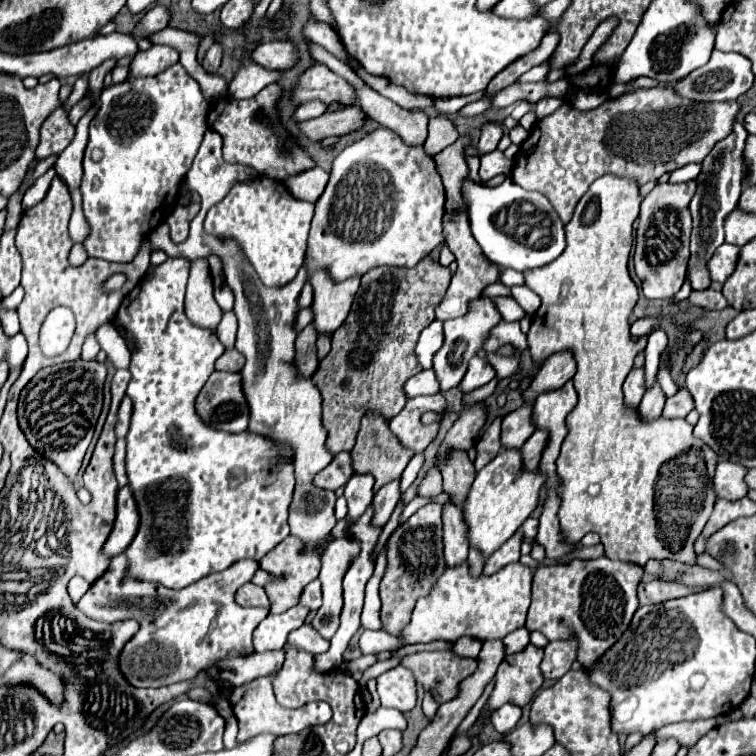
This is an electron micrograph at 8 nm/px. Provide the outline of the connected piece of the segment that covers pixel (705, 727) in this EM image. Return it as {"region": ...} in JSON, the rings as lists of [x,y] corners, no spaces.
{"region":[[[715,718],[693,720],[693,722],[677,722],[677,724],[665,724],[663,728],[657,730],[657,740],[677,738],[681,746],[693,746],[701,736],[705,736],[715,726],[717,726],[717,720]]]}

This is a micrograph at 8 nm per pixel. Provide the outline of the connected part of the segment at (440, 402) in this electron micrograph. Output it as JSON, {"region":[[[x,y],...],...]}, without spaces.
{"region":[[[443,394],[409,398],[405,408],[397,416],[393,416],[393,420],[389,420],[389,426],[405,448],[423,452],[437,436],[439,424],[421,424],[421,416],[425,410],[439,410],[441,414],[445,412],[445,406],[447,400],[443,398]]]}

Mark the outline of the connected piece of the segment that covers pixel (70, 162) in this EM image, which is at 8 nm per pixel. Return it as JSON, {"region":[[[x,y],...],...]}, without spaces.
{"region":[[[97,104],[89,108],[89,112],[77,122],[77,134],[73,142],[61,152],[61,156],[55,162],[57,176],[61,176],[69,188],[77,188],[81,184],[81,176],[83,176],[81,162],[83,162],[83,150],[87,146],[87,128],[95,114],[97,114]]]}

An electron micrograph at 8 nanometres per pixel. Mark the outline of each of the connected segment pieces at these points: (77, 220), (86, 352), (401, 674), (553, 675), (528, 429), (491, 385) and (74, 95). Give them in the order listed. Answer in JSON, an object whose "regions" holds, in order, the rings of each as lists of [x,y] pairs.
{"regions":[[[[80,189],[71,191],[70,195],[73,200],[73,214],[71,214],[71,222],[69,222],[69,234],[71,234],[73,242],[83,242],[89,236],[89,224],[85,222],[85,216],[83,216]]],[[[91,332],[91,334],[85,338],[81,358],[83,358],[83,360],[93,360],[93,358],[97,356],[97,352],[99,352],[99,342],[97,342],[97,338],[95,338],[95,332]]],[[[397,666],[387,670],[377,678],[377,692],[381,696],[381,706],[397,708],[401,712],[409,712],[417,702],[415,678],[405,666]]],[[[555,640],[545,646],[541,672],[545,680],[559,680],[575,662],[575,640]]],[[[525,404],[503,418],[503,428],[501,428],[503,448],[521,448],[533,432],[535,432],[533,406]]],[[[495,377],[493,380],[491,380],[491,382],[485,384],[484,386],[465,394],[462,401],[462,409],[466,405],[471,405],[473,403],[479,402],[480,399],[484,399],[484,397],[488,397],[493,394],[496,386],[498,385],[498,382],[499,380],[497,380],[497,377]]],[[[84,74],[80,76],[73,86],[73,90],[67,99],[67,101],[63,104],[63,107],[67,112],[75,105],[78,101],[80,101],[84,95],[86,94],[88,89],[88,74]]]]}

